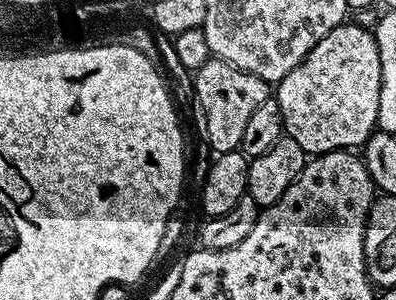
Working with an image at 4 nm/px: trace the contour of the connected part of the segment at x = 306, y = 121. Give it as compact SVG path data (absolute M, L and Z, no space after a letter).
M342 23L323 35L299 67L276 82L275 96L283 111L285 136L295 139L305 154L364 146L377 129L379 115L379 47L372 28Z

